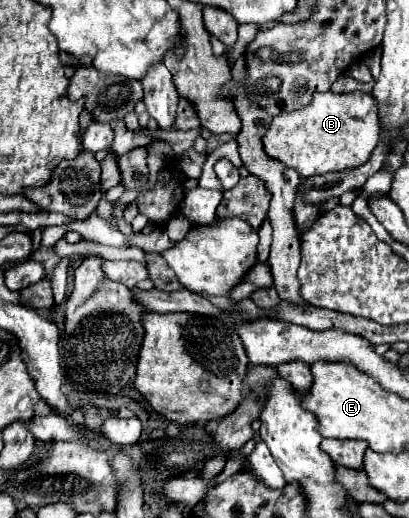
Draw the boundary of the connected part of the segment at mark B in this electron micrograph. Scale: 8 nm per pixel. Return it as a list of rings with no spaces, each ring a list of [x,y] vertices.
[[[315,94],[307,108],[295,112],[283,112],[273,118],[273,124],[263,138],[265,152],[295,168],[303,178],[327,172],[341,172],[365,164],[379,142],[379,118],[377,102],[371,94]]]

